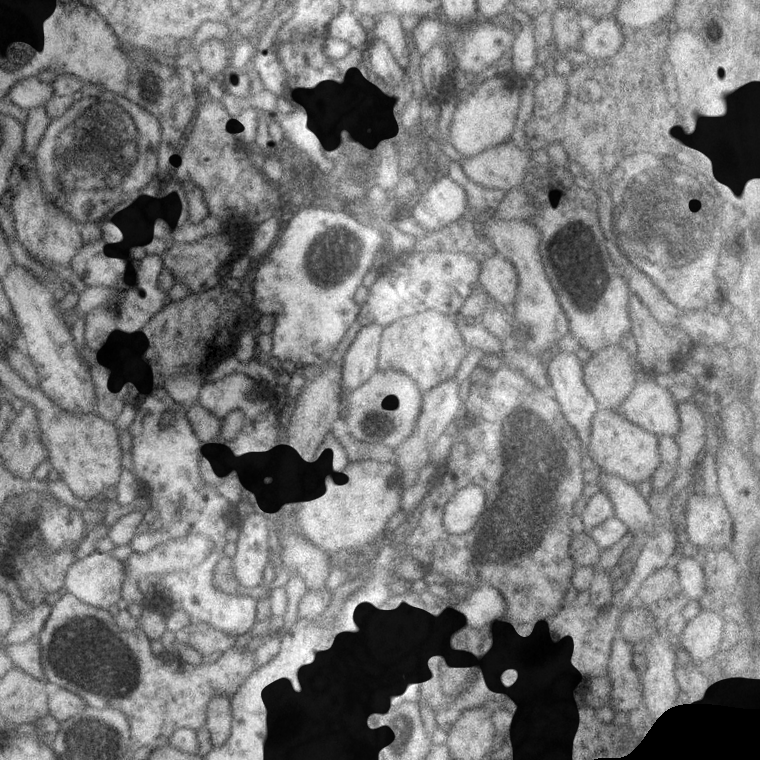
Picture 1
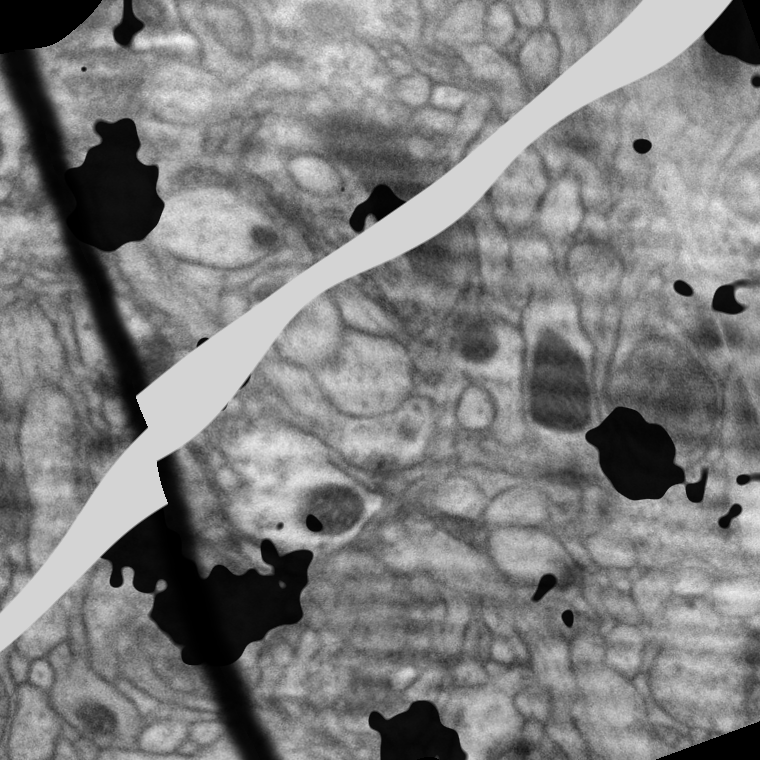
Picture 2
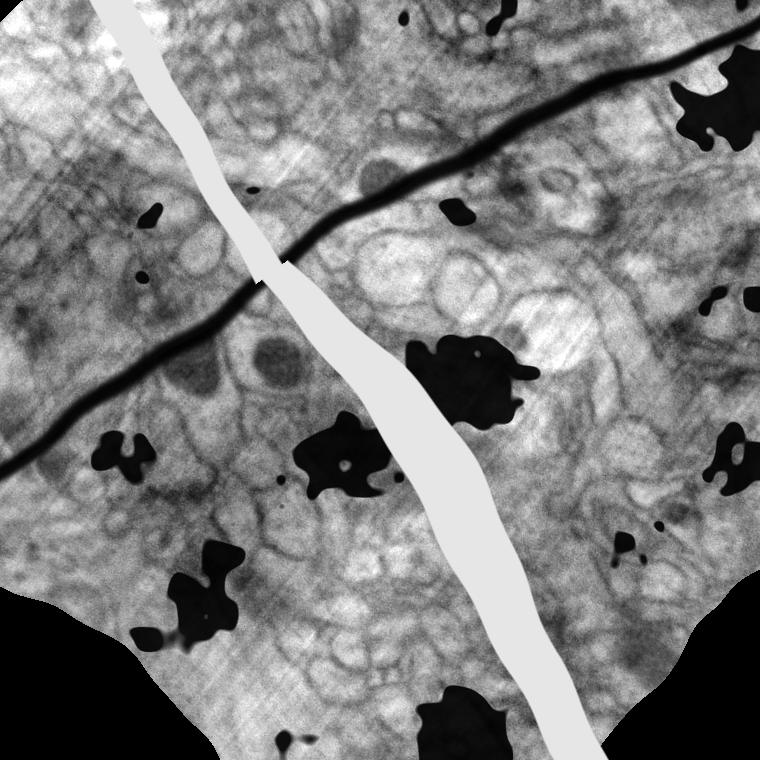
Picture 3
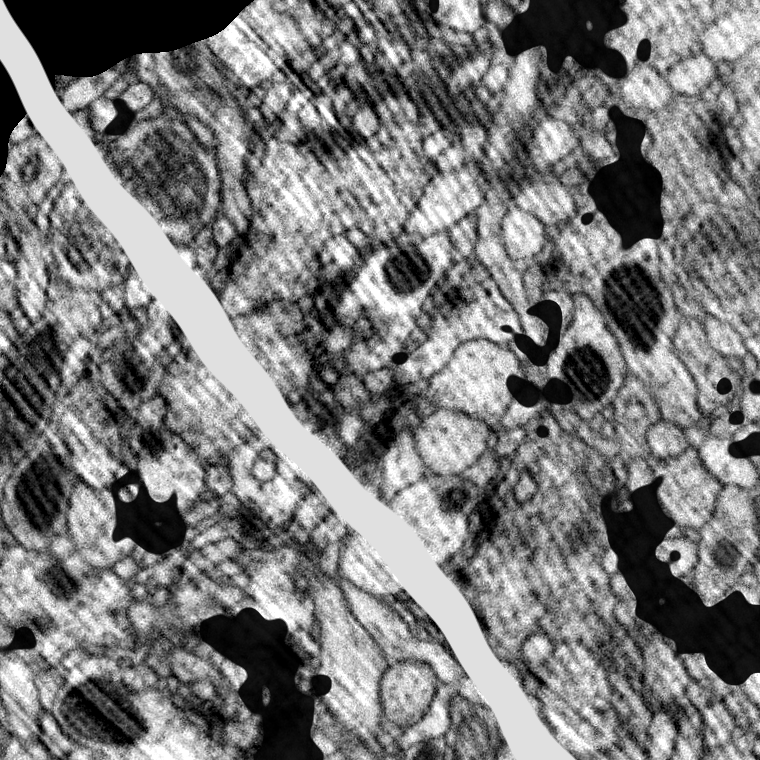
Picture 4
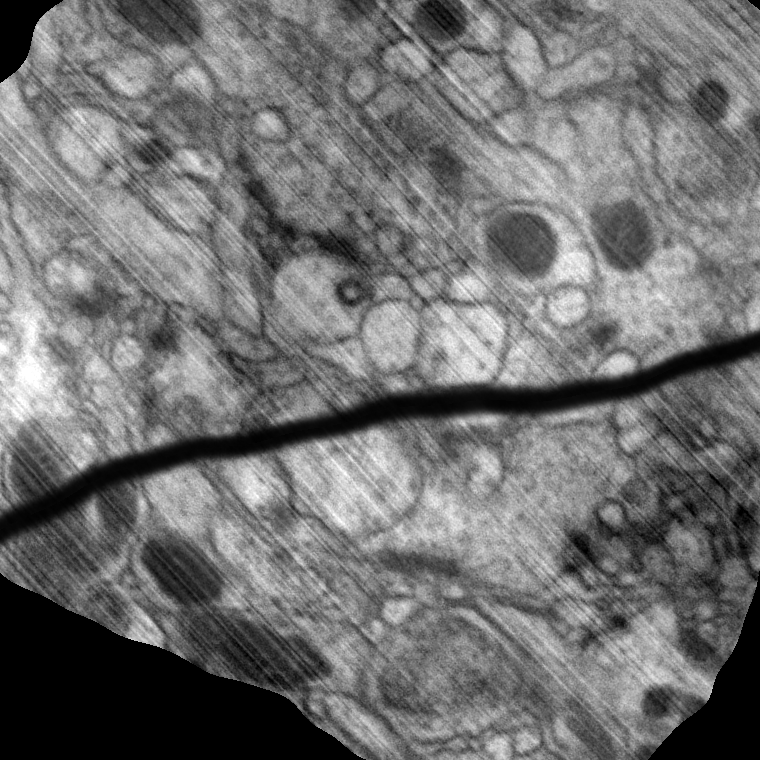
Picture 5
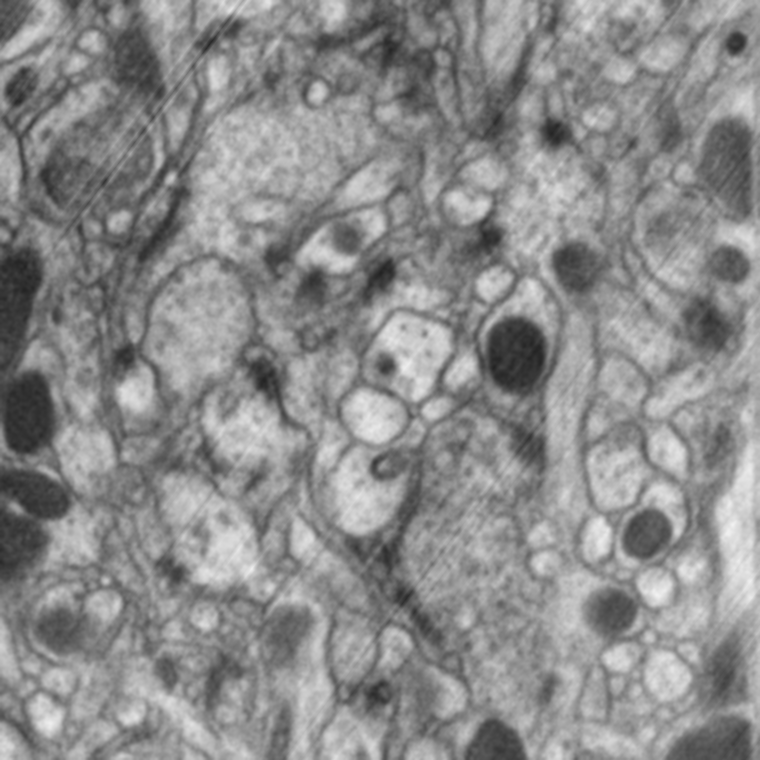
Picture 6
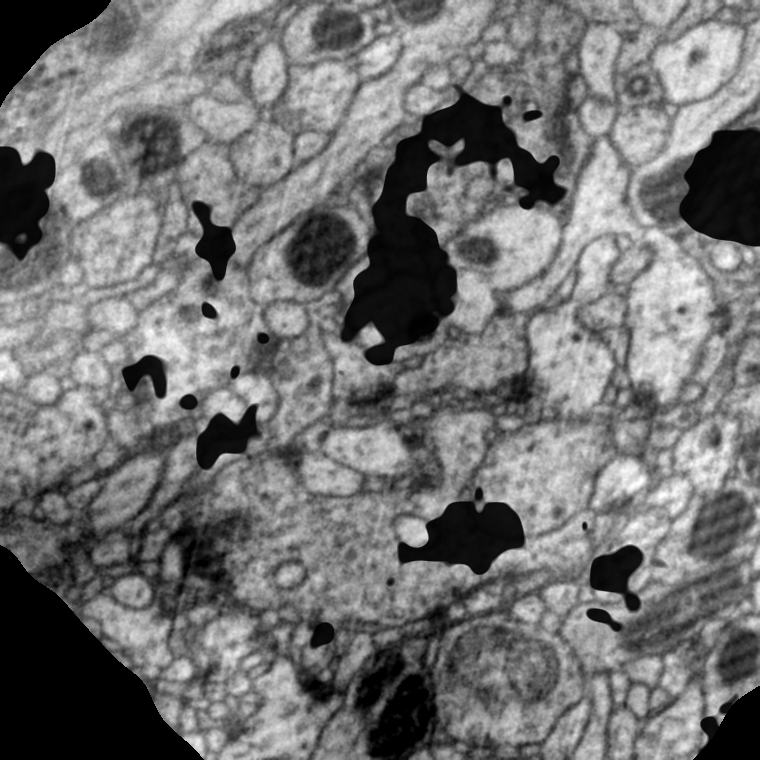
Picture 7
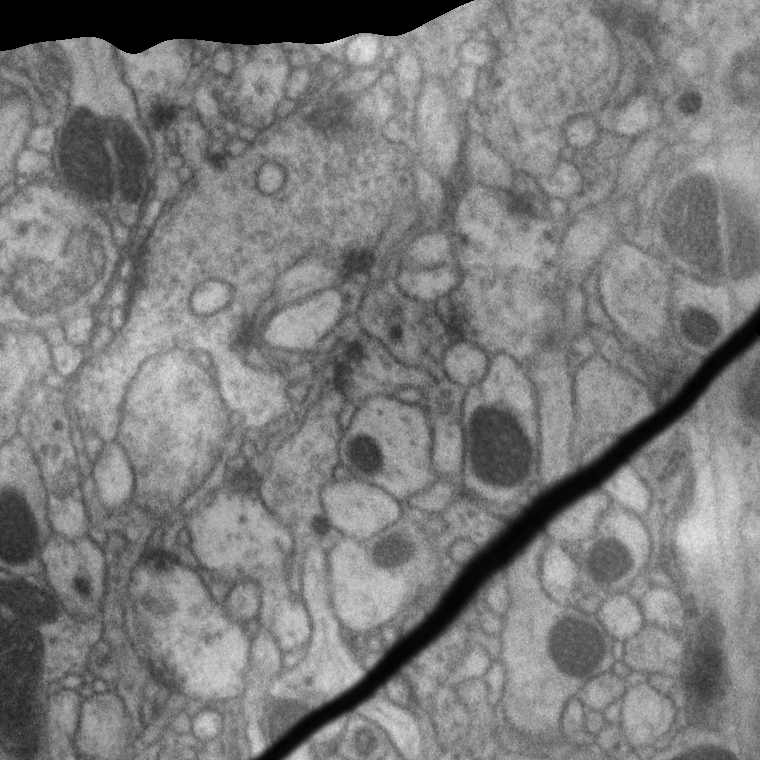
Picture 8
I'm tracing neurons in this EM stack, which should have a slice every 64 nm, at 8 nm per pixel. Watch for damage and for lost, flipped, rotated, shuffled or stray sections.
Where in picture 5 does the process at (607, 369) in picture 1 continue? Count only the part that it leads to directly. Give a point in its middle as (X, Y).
(510, 128)

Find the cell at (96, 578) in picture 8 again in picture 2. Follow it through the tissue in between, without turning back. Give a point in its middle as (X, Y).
(27, 355)

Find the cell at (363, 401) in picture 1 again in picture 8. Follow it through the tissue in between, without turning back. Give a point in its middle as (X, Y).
(353, 509)

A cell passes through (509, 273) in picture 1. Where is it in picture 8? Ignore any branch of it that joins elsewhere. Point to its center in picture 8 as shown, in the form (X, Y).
(464, 363)

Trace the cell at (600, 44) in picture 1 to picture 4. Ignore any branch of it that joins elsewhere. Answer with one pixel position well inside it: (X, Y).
(687, 78)

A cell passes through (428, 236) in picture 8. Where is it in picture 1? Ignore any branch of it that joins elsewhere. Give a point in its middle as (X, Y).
(503, 167)

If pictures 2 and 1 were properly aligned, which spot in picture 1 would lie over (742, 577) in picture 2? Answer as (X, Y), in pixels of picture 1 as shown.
(659, 20)

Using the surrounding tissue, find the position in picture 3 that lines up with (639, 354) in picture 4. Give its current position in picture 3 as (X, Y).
(219, 386)

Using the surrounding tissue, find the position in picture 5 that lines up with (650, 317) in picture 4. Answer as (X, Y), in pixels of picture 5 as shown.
(617, 207)

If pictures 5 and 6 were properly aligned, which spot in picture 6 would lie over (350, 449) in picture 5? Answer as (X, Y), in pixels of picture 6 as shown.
(216, 336)

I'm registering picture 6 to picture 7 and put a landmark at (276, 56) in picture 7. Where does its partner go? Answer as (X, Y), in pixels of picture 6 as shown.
(674, 473)

